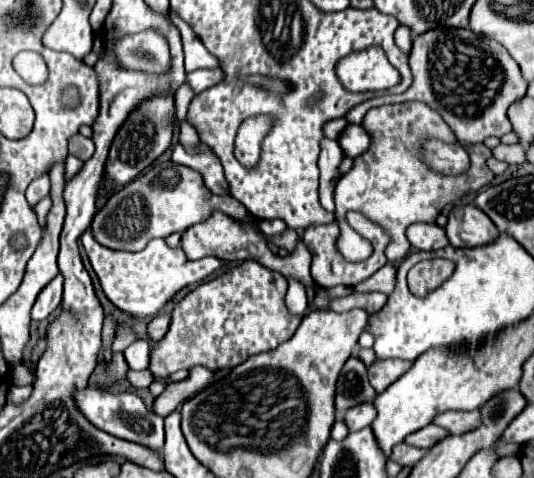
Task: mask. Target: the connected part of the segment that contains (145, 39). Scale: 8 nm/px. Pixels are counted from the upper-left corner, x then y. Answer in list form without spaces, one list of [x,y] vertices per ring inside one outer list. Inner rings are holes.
[[[141,31],[139,35],[127,35],[115,45],[119,63],[127,69],[139,69],[147,73],[167,71],[169,43],[159,31]]]

